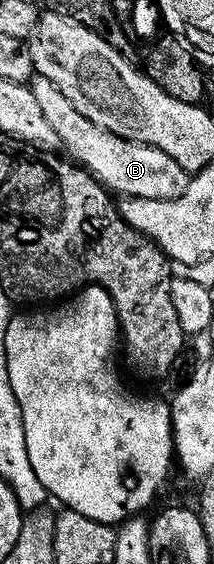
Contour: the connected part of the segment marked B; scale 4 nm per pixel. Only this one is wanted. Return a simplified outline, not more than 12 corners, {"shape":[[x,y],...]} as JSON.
{"shape":[[47,77],[29,87],[60,145],[112,193],[172,200],[189,173],[106,132]]}

